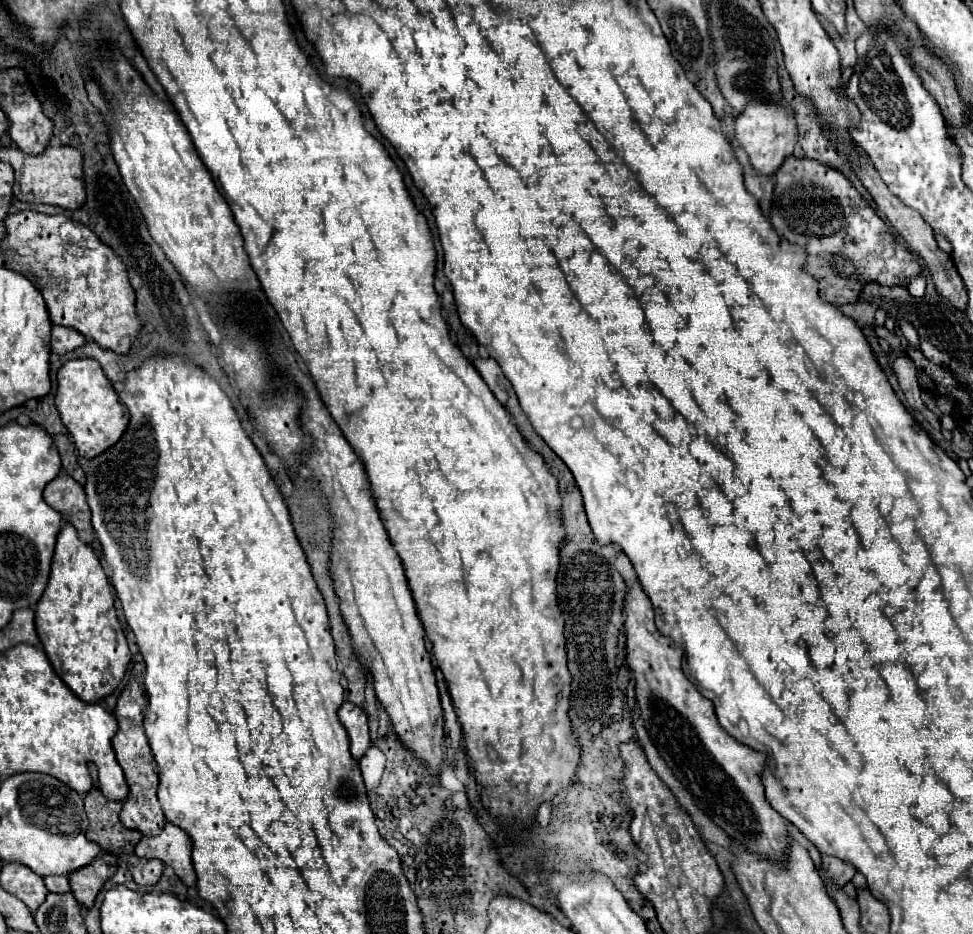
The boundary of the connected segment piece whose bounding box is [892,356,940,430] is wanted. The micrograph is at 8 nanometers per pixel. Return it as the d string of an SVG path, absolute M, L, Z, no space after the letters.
M900 356L894 360L892 364L894 372L896 372L896 378L898 378L898 384L900 384L900 390L904 392L904 400L908 400L908 406L910 408L916 408L916 412L920 412L928 424L934 428L934 430L940 430L940 420L936 418L936 414L922 402L922 390L920 390L920 384L918 384L918 378L916 378L916 366L910 358L906 356Z

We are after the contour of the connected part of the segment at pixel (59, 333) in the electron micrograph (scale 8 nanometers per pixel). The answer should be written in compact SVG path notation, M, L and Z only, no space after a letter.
M52 326L52 340L50 340L50 348L56 354L66 354L78 346L82 346L86 342L86 338L76 332L74 328L68 326Z

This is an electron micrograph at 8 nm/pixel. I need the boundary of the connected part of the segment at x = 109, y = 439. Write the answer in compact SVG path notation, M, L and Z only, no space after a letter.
M92 358L68 360L58 370L56 410L82 458L94 458L102 454L110 444L118 442L118 436L122 436L122 428L126 428L126 412L110 380L104 376L100 364Z

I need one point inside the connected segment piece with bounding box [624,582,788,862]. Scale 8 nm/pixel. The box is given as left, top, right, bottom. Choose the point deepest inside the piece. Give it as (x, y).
(723, 776)

